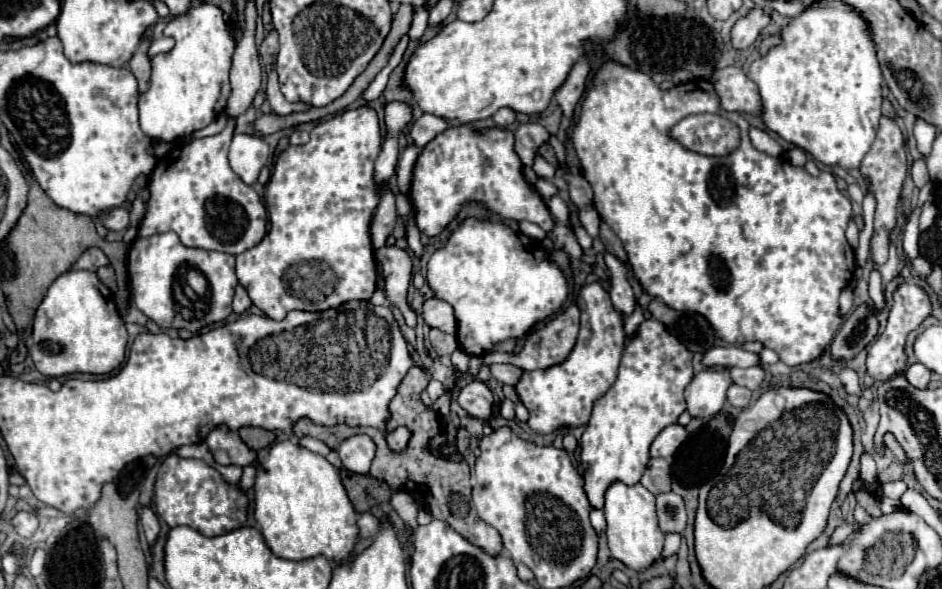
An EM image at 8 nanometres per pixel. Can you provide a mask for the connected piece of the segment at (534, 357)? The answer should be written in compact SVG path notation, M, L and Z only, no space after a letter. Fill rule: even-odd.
M568 306L564 312L560 312L556 318L552 318L550 322L546 322L544 328L534 330L532 334L528 334L522 350L518 354L512 352L488 352L482 356L484 364L490 362L506 362L506 364L514 364L522 370L544 370L550 368L562 360L566 360L566 356L570 354L570 350L574 348L576 336L578 336L578 320L580 320L580 310L578 306Z

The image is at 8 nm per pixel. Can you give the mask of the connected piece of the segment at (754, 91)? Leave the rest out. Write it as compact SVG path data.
M728 66L716 70L712 76L712 84L718 90L718 96L722 98L724 110L762 116L762 98L758 86L744 74L742 68Z

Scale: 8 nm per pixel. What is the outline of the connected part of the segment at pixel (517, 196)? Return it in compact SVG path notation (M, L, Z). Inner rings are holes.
M462 124L444 130L424 146L414 166L408 196L416 208L416 228L434 238L458 216L466 202L478 202L502 219L534 222L550 232L554 220L542 196L524 180L522 168L524 164L514 152L514 132L506 128Z

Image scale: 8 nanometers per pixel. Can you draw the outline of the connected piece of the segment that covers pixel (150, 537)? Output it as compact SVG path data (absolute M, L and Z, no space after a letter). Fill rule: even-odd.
M144 508L144 510L140 512L140 520L142 520L142 526L144 526L146 540L148 540L148 544L152 546L152 544L158 540L158 534L160 534L158 518L156 518L156 514L154 514L150 508Z

